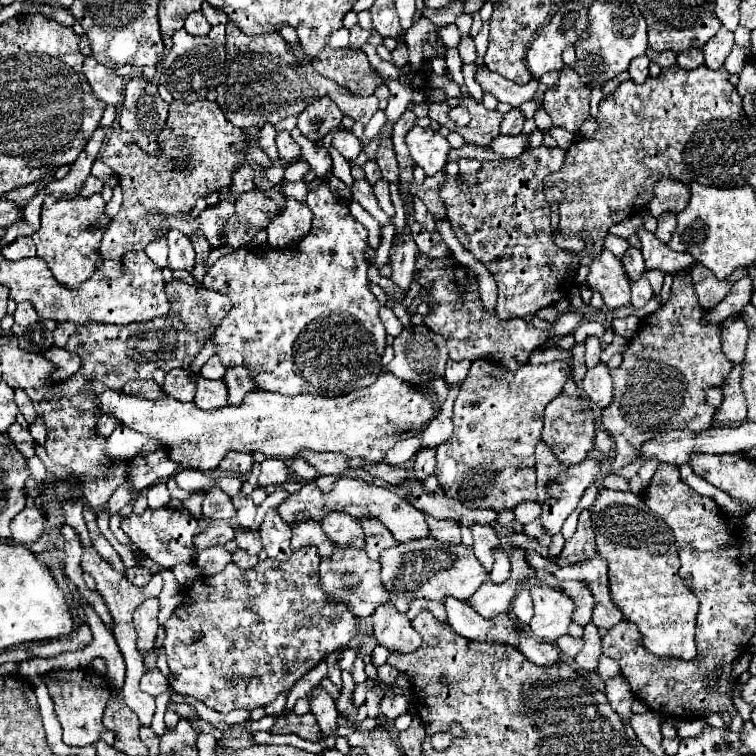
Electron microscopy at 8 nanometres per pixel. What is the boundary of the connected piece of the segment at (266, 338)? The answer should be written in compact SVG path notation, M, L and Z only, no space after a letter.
M327 184L309 192L307 206L315 216L311 232L297 246L269 250L265 256L241 248L219 258L205 274L203 286L229 296L233 304L211 340L217 346L215 354L221 358L221 364L225 368L247 366L255 376L257 390L341 396L371 386L379 378L387 332L379 320L381 304L369 292L369 262L365 260L367 228L351 216L347 204L337 202Z

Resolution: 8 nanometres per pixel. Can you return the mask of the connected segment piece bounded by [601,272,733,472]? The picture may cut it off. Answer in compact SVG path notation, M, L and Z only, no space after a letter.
M675 274L671 298L659 306L651 316L643 318L639 332L631 338L631 346L623 354L623 364L611 370L613 376L613 406L603 410L601 422L603 428L615 440L615 460L613 472L631 464L637 458L637 446L645 442L645 438L653 438L653 434L661 434L665 430L681 430L689 428L701 432L711 426L715 410L705 406L705 388L707 386L721 386L723 378L731 372L733 364L725 358L721 350L721 330L705 322L705 310L697 306L693 284L689 282L689 274Z

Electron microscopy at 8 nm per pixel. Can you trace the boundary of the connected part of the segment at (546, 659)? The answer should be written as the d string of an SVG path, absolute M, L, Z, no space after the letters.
M519 627L519 630L517 630L517 636L520 639L520 651L533 664L537 664L537 666L553 666L559 660L557 648L553 644L538 642L531 632L528 634L522 627Z

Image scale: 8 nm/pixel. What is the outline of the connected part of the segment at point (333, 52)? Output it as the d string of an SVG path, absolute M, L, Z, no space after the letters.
M327 46L327 50L321 50L321 54L317 54L317 58L313 58L313 68L315 68L315 72L323 74L325 78L331 78L337 84L341 84L343 88L347 88L355 96L373 96L375 88L383 84L381 78L371 74L371 64L361 50L355 52L351 48L331 48L331 46Z

